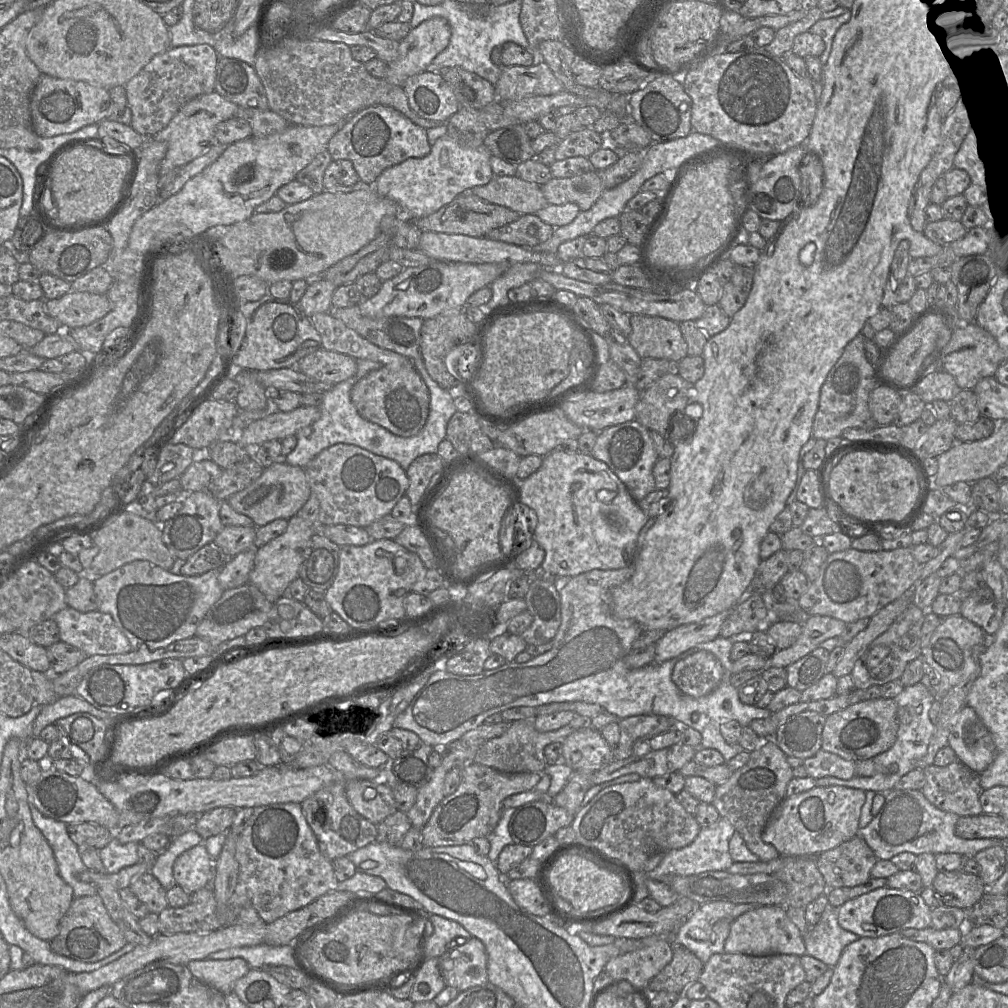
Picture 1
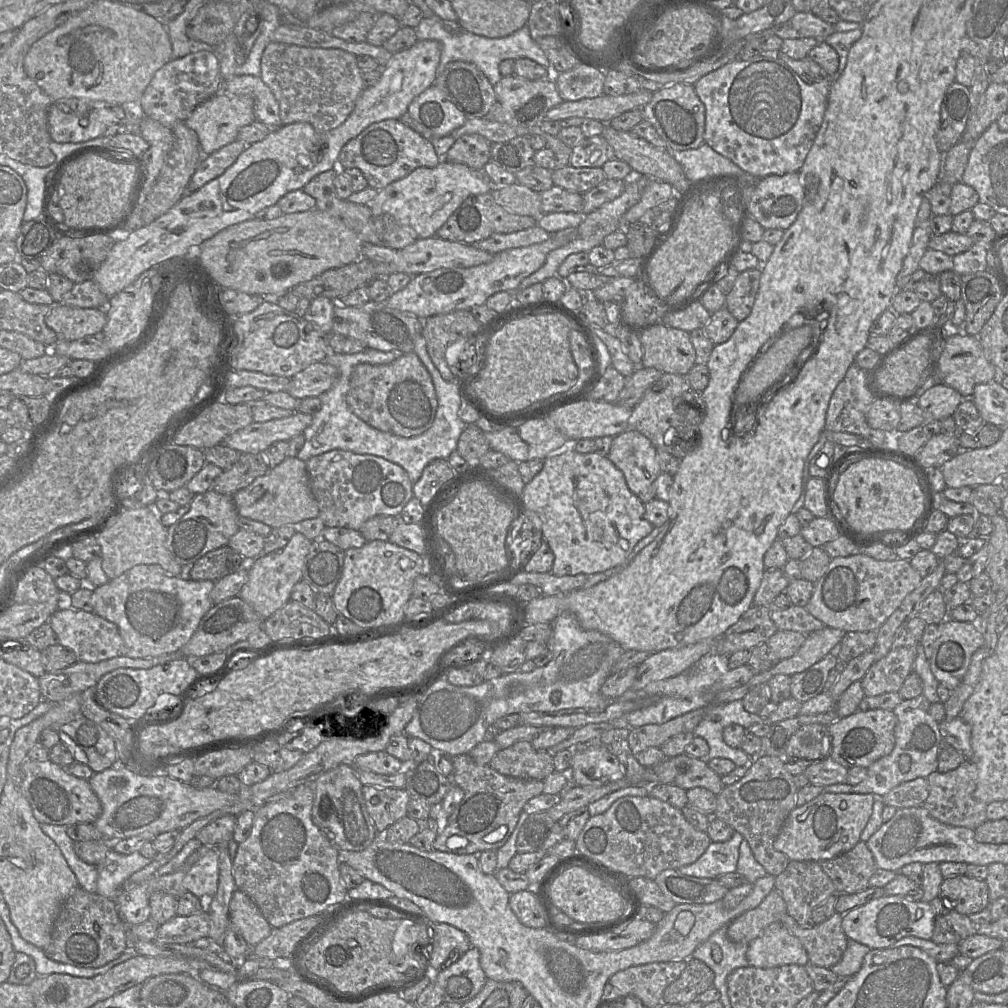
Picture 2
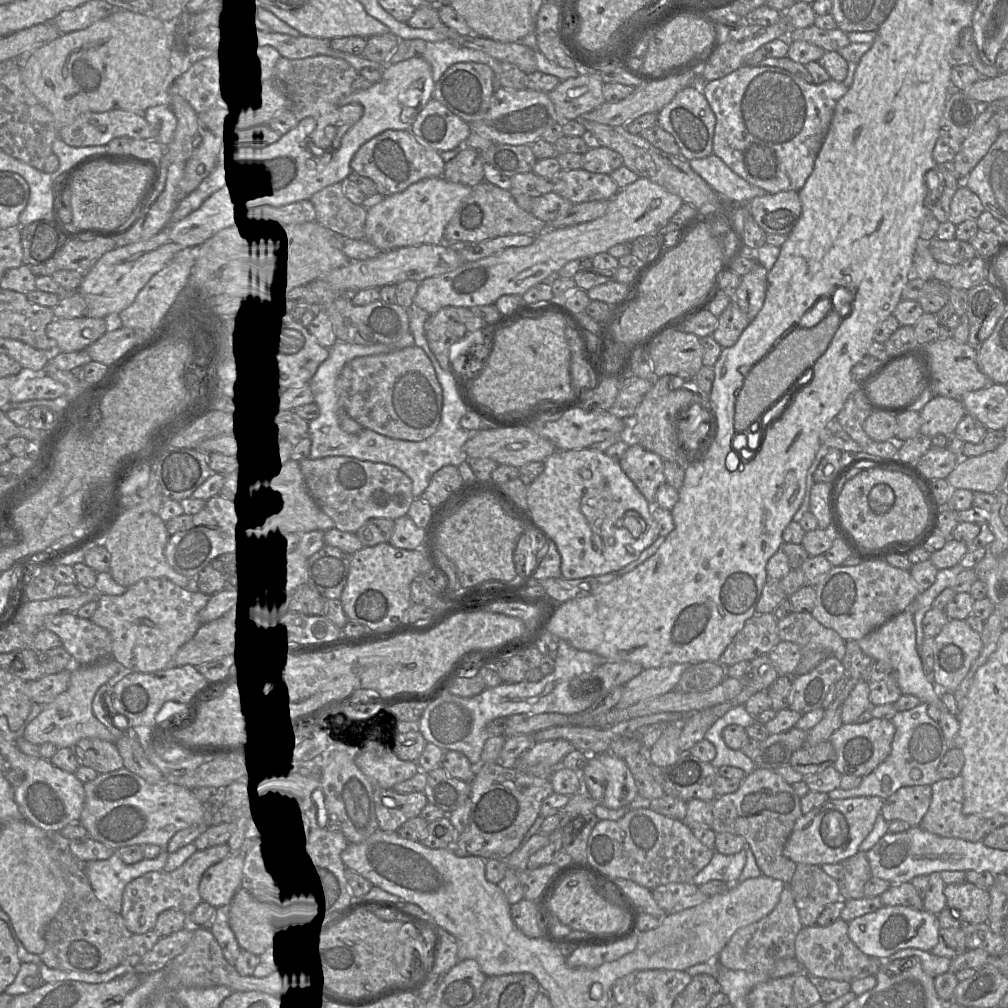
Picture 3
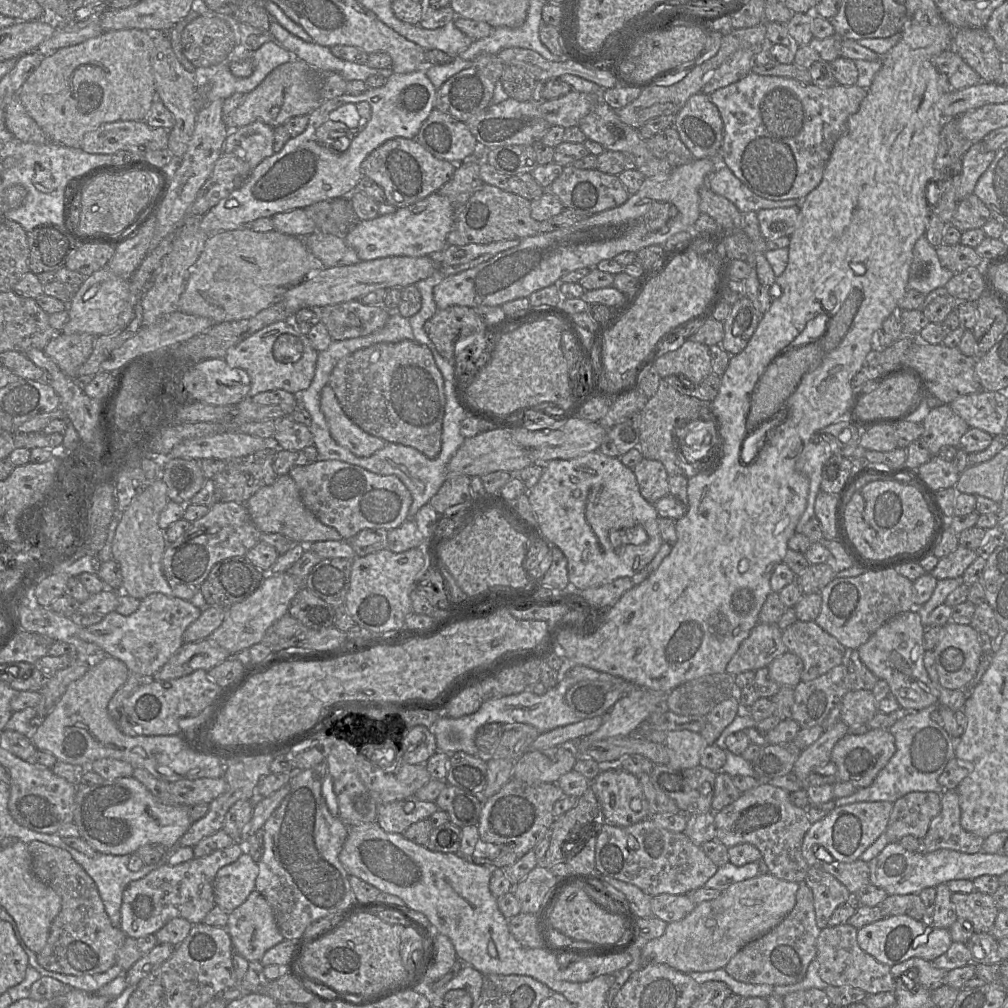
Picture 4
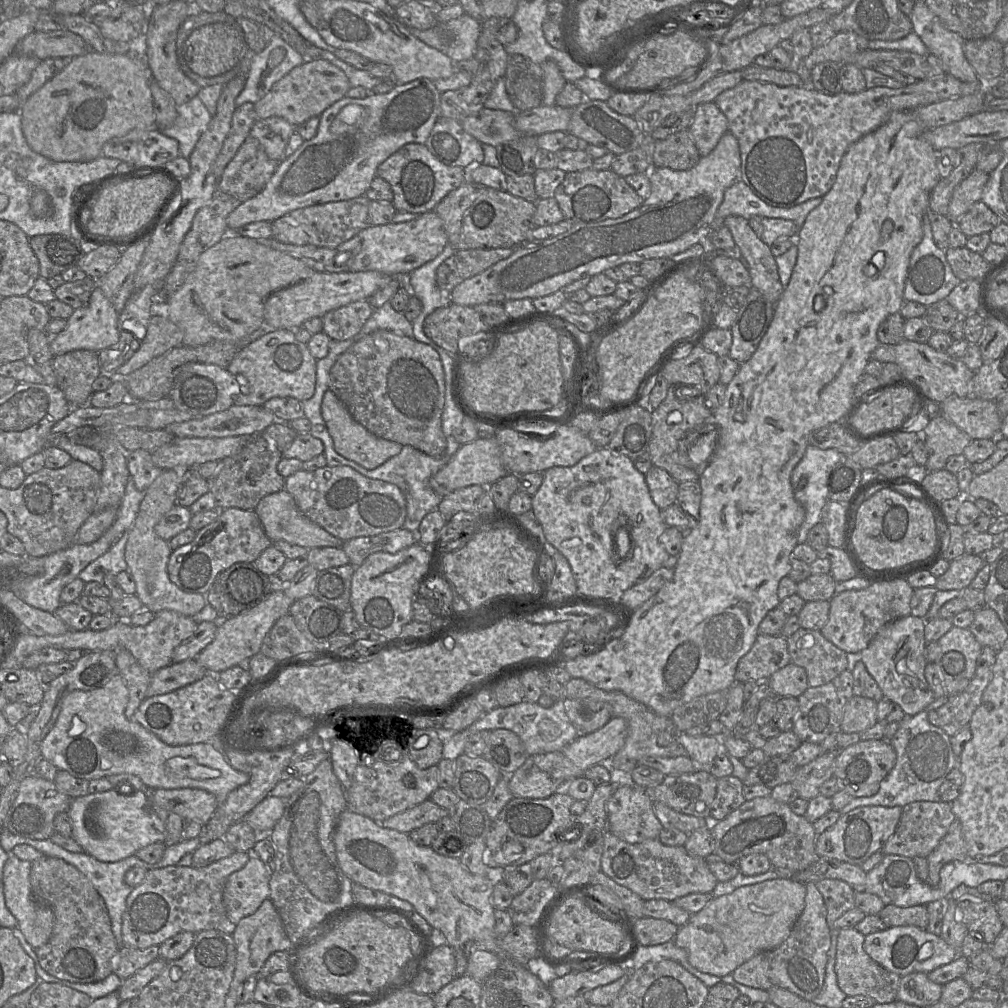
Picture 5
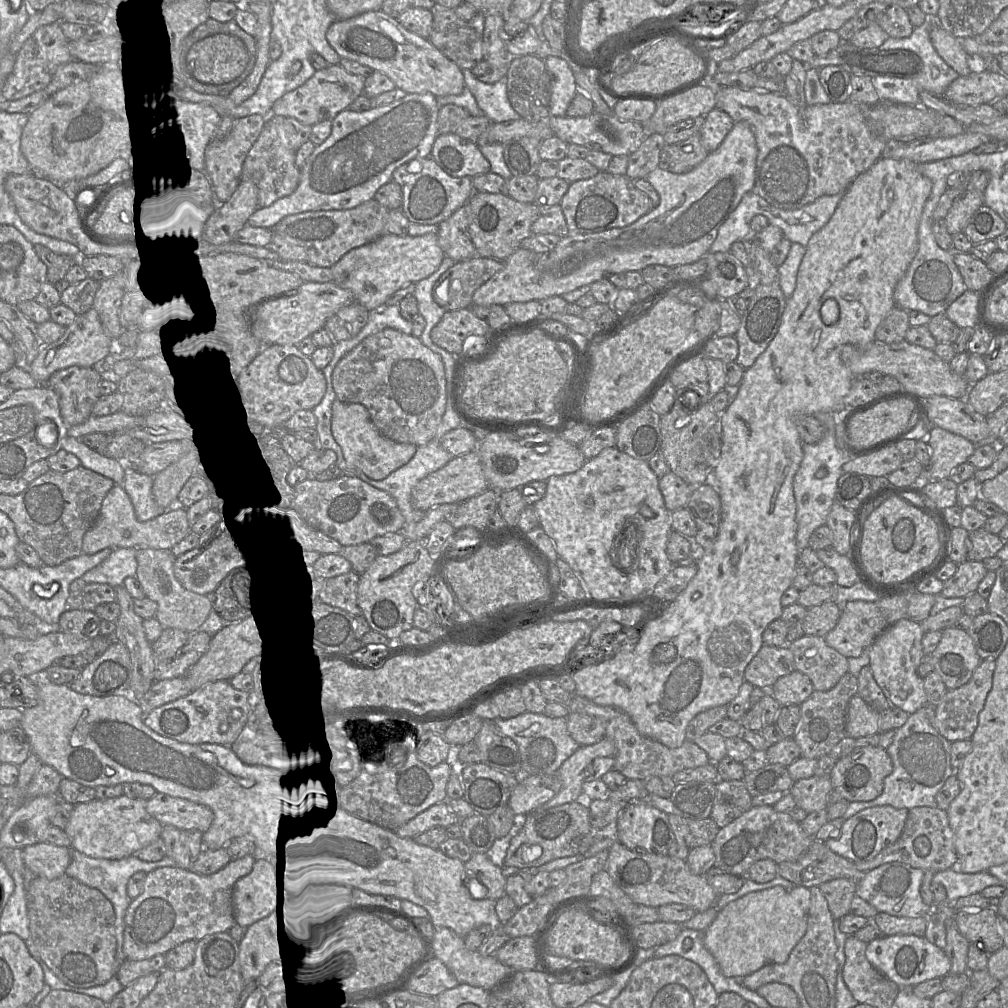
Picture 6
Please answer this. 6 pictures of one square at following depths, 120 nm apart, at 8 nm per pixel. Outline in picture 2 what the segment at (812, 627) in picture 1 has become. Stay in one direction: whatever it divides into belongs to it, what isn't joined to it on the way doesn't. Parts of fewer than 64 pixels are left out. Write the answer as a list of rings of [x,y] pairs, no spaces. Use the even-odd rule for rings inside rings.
[[[830,627],[810,633],[797,653],[787,659],[779,660],[770,670],[755,674],[746,684],[748,690],[759,684],[766,684],[778,674],[792,676],[810,668],[822,660],[831,649],[841,642],[846,632]]]

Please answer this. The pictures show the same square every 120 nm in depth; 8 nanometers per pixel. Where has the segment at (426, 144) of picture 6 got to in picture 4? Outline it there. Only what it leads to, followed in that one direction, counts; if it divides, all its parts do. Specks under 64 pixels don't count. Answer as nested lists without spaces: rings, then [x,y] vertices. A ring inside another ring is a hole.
[[[425,70],[399,74],[393,73],[384,86],[368,88],[359,95],[343,94],[331,100],[323,101],[309,115],[306,129],[299,135],[290,138],[283,148],[273,155],[263,159],[254,167],[248,179],[227,197],[221,199],[214,207],[206,212],[200,219],[201,229],[208,235],[219,232],[236,230],[240,225],[252,222],[262,217],[272,217],[277,213],[286,212],[296,208],[306,208],[317,202],[340,197],[349,197],[355,190],[358,182],[363,178],[361,163],[377,147],[387,140],[402,137],[416,139],[422,123],[435,108],[436,88],[427,77]],[[367,102],[371,107],[371,117],[367,124],[350,138],[349,147],[345,151],[335,152],[332,147],[318,142],[315,132],[324,122],[328,121],[329,114],[351,103]]]

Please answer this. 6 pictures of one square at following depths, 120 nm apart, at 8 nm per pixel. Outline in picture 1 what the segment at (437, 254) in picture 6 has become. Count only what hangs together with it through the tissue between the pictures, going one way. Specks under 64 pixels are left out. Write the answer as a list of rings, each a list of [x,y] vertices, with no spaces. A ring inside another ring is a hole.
[[[447,134],[436,140],[424,158],[409,158],[385,169],[373,188],[381,197],[395,201],[408,218],[416,220],[435,213],[460,194],[488,184],[495,177],[491,157],[485,144],[476,148],[463,147]]]

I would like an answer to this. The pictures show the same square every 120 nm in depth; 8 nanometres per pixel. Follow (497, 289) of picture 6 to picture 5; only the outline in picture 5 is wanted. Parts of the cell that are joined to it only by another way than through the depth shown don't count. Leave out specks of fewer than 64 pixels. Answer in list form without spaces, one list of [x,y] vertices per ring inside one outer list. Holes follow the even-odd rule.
[[[727,131],[719,140],[716,147],[707,155],[700,158],[698,163],[688,170],[672,170],[670,168],[652,168],[649,172],[649,180],[651,183],[651,194],[643,201],[640,207],[632,210],[620,218],[606,219],[601,222],[588,222],[588,223],[574,223],[573,226],[563,234],[549,238],[546,240],[527,240],[514,248],[513,253],[490,266],[483,272],[470,277],[460,284],[458,284],[450,293],[451,303],[475,306],[479,304],[503,304],[509,300],[530,298],[535,299],[550,295],[558,290],[561,290],[566,285],[581,279],[586,276],[594,276],[599,273],[604,273],[606,269],[620,266],[623,263],[641,263],[644,260],[652,258],[672,257],[685,250],[689,249],[695,244],[705,243],[707,246],[707,240],[709,234],[713,231],[713,222],[716,217],[717,210],[721,205],[724,197],[724,192],[727,188],[733,185],[735,182],[741,180],[741,157],[739,151],[739,144],[736,137]]]

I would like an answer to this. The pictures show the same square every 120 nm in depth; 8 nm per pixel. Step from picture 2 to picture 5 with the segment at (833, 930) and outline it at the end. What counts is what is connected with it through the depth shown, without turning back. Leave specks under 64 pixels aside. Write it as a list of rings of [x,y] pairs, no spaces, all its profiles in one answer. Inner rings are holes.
[[[843,928],[839,930],[836,951],[835,973],[840,989],[847,996],[864,995],[873,998],[876,1003],[889,1003],[897,998],[900,976],[874,961],[864,950],[865,935],[855,928]]]

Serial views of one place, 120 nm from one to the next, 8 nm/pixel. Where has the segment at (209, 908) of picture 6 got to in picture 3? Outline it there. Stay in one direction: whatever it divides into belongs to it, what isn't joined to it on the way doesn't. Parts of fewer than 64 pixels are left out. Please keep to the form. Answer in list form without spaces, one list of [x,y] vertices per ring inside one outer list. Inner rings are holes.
[[[227,844],[197,850],[179,868],[166,872],[152,871],[132,880],[126,885],[122,896],[121,916],[132,934],[144,934],[152,930],[158,916],[167,909],[176,909],[189,915],[201,903],[199,883],[204,872],[230,854]]]

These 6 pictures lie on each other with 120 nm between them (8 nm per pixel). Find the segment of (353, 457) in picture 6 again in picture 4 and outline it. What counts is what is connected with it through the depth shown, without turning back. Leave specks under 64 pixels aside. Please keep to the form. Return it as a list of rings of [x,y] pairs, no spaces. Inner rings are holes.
[[[327,384],[320,395],[320,408],[337,444],[359,457],[370,457],[384,448],[387,441],[370,435],[356,425],[343,411],[333,389]]]

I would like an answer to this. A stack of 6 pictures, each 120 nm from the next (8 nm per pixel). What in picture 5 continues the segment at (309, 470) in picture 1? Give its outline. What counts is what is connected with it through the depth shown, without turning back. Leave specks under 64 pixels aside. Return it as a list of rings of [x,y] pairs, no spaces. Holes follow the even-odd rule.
[[[325,466],[314,471],[301,469],[285,478],[285,489],[307,518],[343,541],[399,529],[407,515],[406,499],[398,486],[366,477],[349,466]]]

